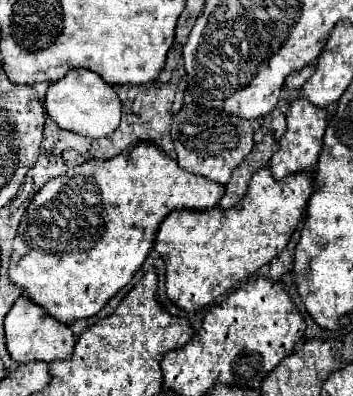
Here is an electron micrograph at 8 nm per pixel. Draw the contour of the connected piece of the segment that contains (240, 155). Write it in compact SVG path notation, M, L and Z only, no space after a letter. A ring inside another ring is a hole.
M186 104L178 114L172 116L172 142L176 160L192 174L206 176L214 182L226 184L232 170L250 154L254 146L254 132L260 128L260 120L238 118L228 112L202 110L198 104Z

